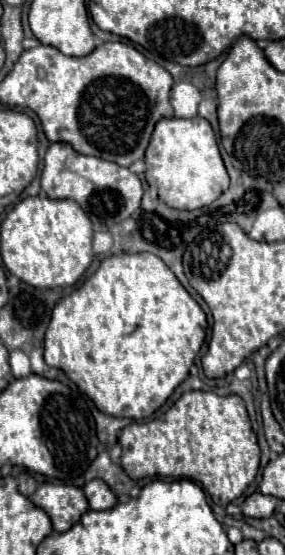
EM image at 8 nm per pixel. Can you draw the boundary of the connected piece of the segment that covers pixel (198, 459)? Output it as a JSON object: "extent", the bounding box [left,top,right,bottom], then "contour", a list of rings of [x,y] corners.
{"extent":[119,390,261,508],"contour":[[[201,390],[185,392],[161,418],[125,426],[119,434],[119,444],[123,450],[121,466],[131,480],[147,476],[187,478],[201,484],[213,502],[223,508],[247,490],[259,470],[261,450],[251,430],[245,402],[235,394],[217,396],[215,392]]]}

